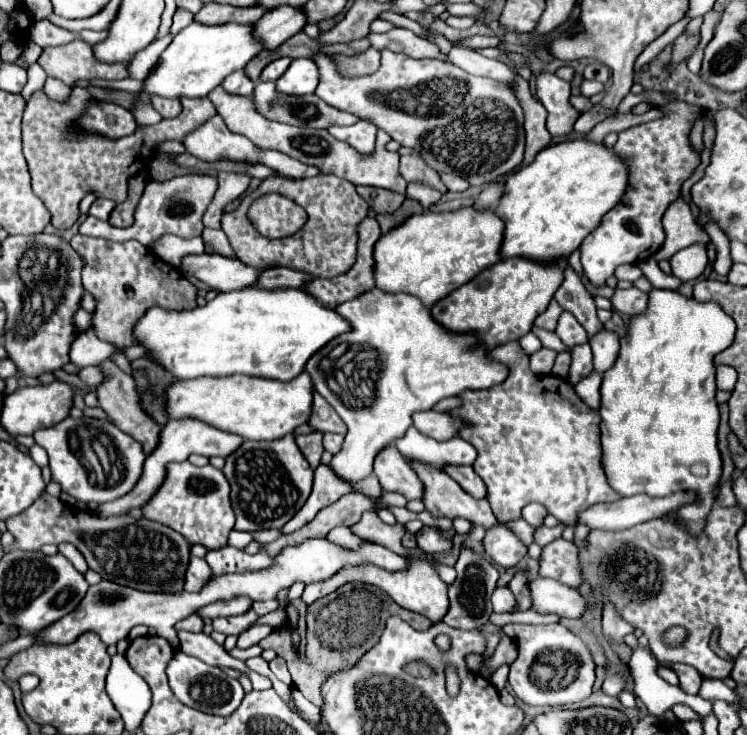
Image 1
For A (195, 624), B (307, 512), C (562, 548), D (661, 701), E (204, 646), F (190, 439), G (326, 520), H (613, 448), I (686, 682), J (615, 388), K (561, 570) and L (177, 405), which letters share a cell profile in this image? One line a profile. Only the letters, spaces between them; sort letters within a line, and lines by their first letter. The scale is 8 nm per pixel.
A
B
C K
D
E
F
G
H J
I
L

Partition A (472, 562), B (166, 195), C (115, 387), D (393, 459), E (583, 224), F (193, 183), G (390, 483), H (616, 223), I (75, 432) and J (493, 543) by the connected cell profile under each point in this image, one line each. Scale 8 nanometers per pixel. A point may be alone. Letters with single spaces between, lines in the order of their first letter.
A
B F
C
D G
E
H
I
J

